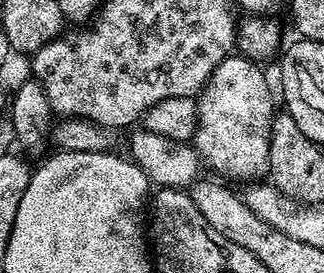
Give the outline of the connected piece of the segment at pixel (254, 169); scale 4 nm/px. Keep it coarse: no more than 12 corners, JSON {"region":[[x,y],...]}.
{"region":[[232,53],[197,96],[192,146],[219,176],[270,165],[276,95]]}

